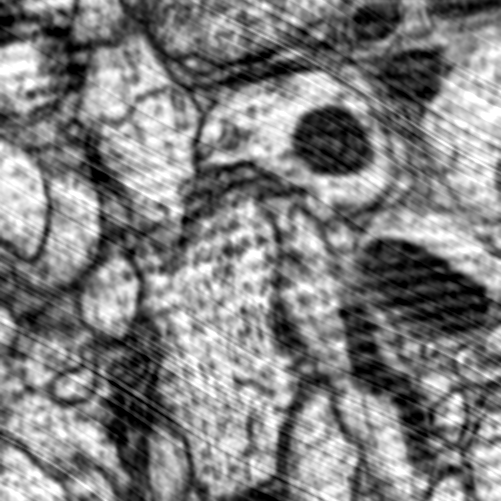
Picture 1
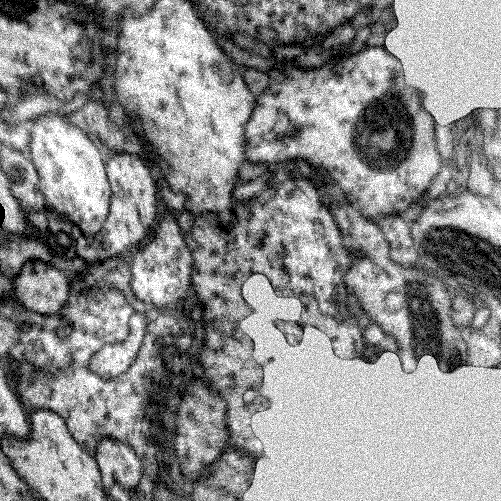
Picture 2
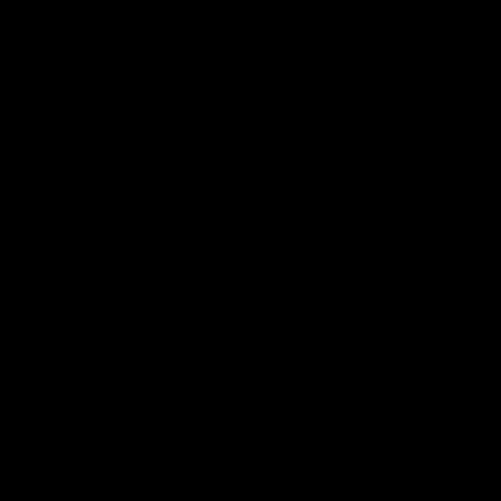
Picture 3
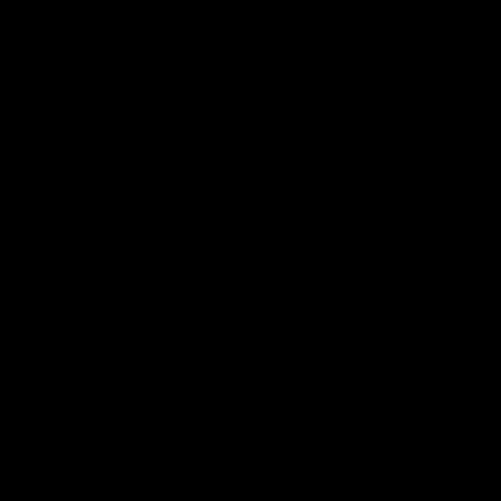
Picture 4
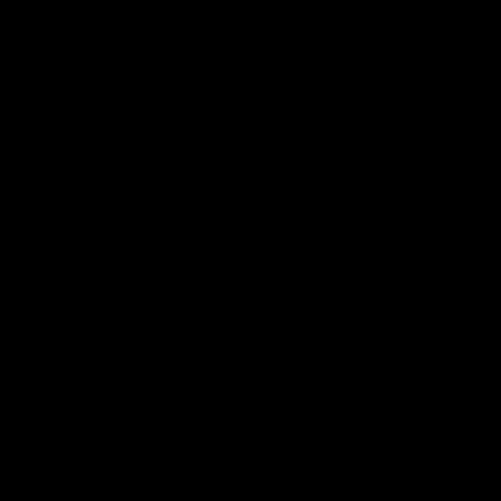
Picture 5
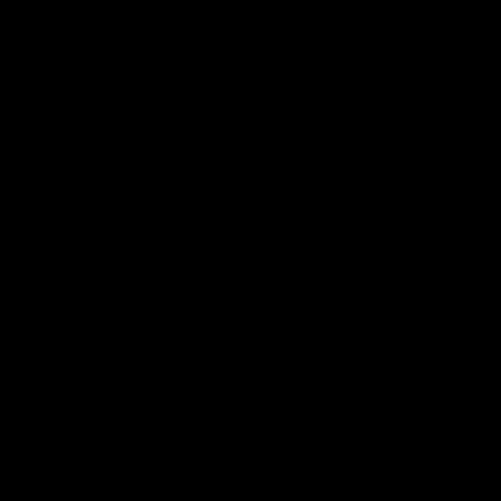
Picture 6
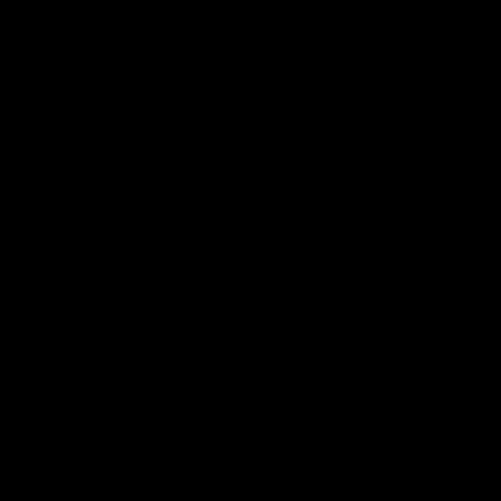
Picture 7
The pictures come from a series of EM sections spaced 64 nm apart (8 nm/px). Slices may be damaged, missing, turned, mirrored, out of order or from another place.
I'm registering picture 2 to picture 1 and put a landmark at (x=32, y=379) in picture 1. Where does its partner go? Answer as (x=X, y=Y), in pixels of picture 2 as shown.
(x=78, y=350)

